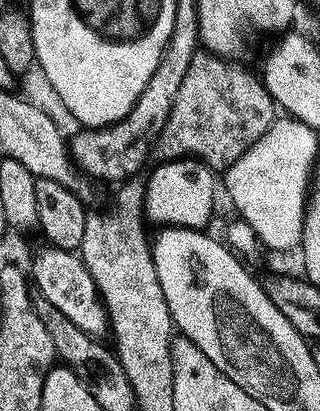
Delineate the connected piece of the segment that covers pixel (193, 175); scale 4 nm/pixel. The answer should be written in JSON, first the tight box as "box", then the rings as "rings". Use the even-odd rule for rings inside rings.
{"box":[144,160,215,231],"rings":[[[179,160],[159,165],[159,170],[150,178],[150,187],[144,190],[144,214],[155,222],[158,228],[178,227],[205,231],[214,218],[214,178],[215,171],[197,160]]]}

